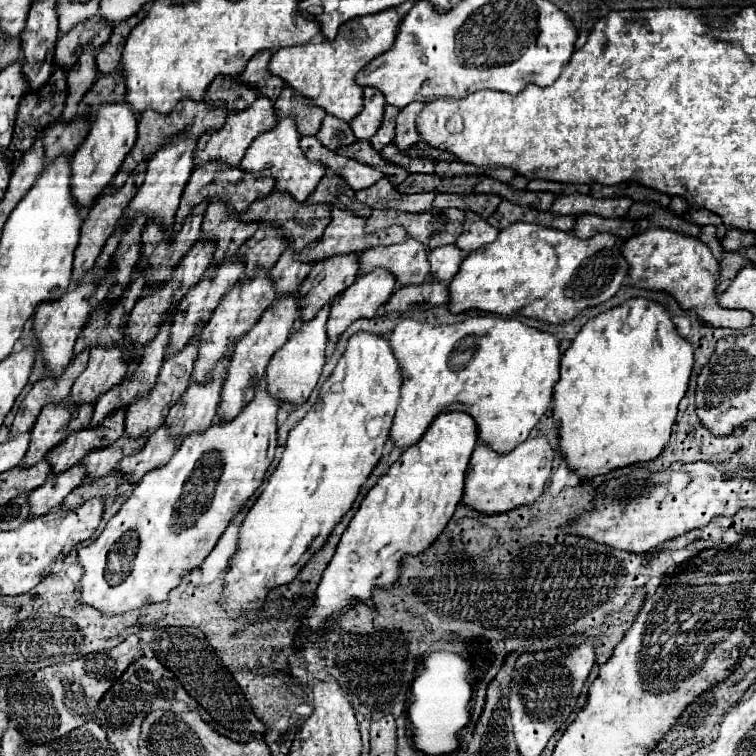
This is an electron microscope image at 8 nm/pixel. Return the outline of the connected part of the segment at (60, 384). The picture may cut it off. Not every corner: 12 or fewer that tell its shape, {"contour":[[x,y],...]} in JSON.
{"contour":[[89,350],[59,378],[35,382],[17,410],[11,432],[29,430],[45,404],[65,400],[87,368]]}

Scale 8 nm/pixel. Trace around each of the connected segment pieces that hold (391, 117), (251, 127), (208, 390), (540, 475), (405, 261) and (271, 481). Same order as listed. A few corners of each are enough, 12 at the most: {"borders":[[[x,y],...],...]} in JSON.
{"borders":[[[387,104],[383,124],[371,138],[377,150],[395,138],[399,108]],[[259,96],[231,110],[223,128],[205,132],[203,160],[239,164],[249,144],[277,124],[273,100]],[[229,352],[205,382],[191,380],[165,424],[183,436],[217,416]],[[541,430],[499,454],[479,442],[463,502],[485,514],[535,502],[555,454]],[[415,238],[359,254],[361,274],[391,270],[401,286],[431,272],[429,248]],[[347,340],[247,512],[223,608],[289,584],[383,456],[401,364]]]}

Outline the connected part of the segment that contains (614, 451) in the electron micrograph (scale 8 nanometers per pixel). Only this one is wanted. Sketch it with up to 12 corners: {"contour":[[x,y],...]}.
{"contour":[[659,302],[591,318],[561,358],[579,478],[655,460],[695,364]]}

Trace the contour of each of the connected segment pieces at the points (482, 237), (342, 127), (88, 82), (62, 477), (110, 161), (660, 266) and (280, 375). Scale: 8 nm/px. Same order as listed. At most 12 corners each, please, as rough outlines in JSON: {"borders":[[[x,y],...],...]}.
{"borders":[[[467,212],[461,250],[479,250],[497,238],[499,230],[477,212]],[[325,116],[317,138],[337,150],[355,142],[349,122]],[[83,52],[67,74],[63,120],[77,104],[99,76],[95,54]],[[83,462],[49,476],[31,492],[31,516],[43,516],[85,480]],[[127,102],[97,108],[71,158],[77,204],[111,184],[137,138]],[[649,228],[623,246],[631,284],[667,290],[709,326],[753,316],[719,304],[721,266],[699,238]],[[325,304],[267,366],[267,388],[301,404],[325,364]]]}

